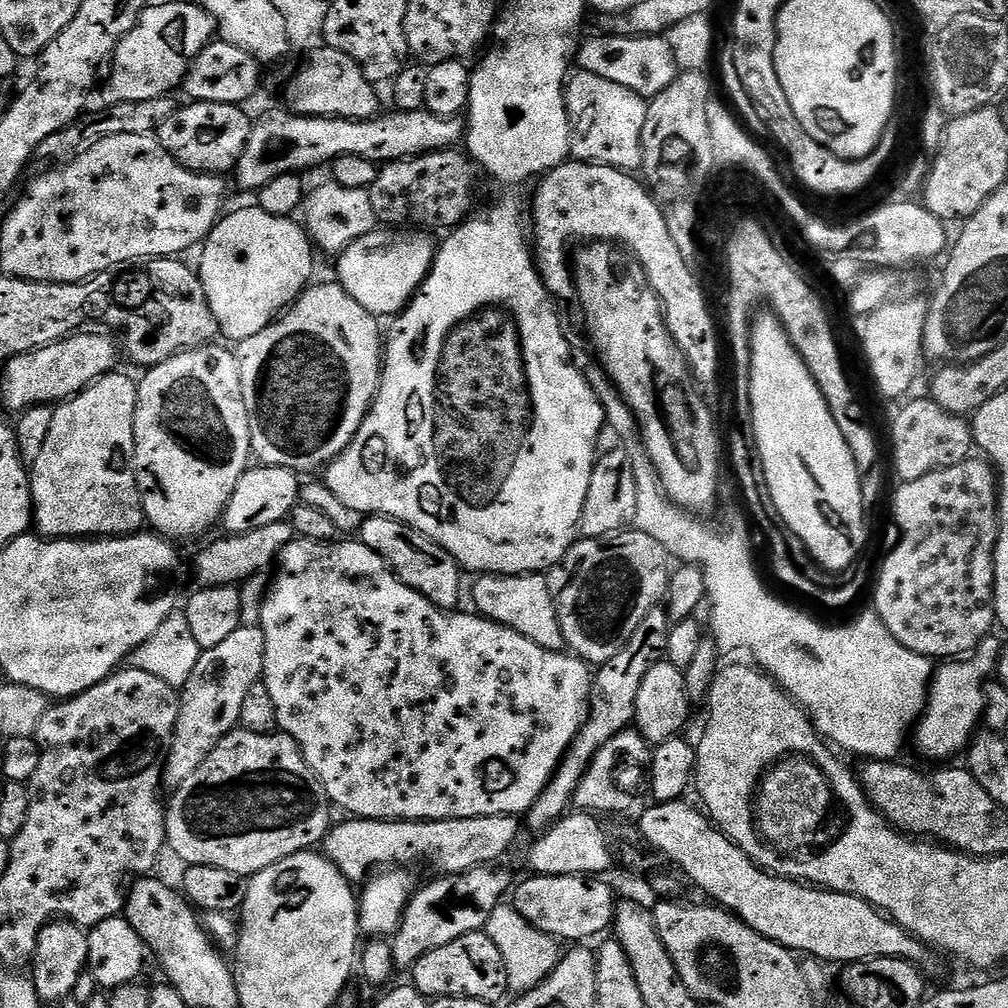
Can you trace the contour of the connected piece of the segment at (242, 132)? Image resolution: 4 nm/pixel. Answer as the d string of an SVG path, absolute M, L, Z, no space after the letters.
M197 100L185 105L185 108L184 105L177 107L176 112L160 124L160 145L191 172L235 173L242 150L246 150L246 142L252 133L253 117L248 117L238 104L211 104Z

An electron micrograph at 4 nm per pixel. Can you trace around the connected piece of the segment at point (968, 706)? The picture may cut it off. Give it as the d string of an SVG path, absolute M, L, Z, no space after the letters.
M995 639L983 640L971 658L960 658L955 662L945 663L935 669L931 684L928 685L928 703L924 706L924 714L920 717L915 729L916 748L928 760L940 760L936 762L948 762L951 756L956 756L965 751L972 743L972 737L976 735L982 724L984 715L984 686L986 681L996 671L996 661L1000 658L1001 645L995 644Z

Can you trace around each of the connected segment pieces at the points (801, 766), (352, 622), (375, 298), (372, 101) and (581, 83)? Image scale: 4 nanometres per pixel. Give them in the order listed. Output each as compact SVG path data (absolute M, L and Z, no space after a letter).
M785 758L779 764L772 765L760 780L760 786L754 801L756 827L764 838L764 843L775 848L777 853L788 854L791 848L804 844L824 824L828 816L828 807L833 807L834 797L828 780L824 777L823 767L808 758Z
M296 538L282 550L278 567L271 577L271 584L264 595L264 600L261 602L258 627L266 638L262 683L266 686L266 690L270 690L270 699L274 702L274 710L278 710L279 731L286 733L290 738L294 738L294 742L300 747L300 753L304 756L304 761L310 766L313 774L319 778L329 801L333 805L341 807L342 810L348 813L349 817L362 820L461 820L462 818L482 818L483 816L523 817L532 809L534 802L538 802L538 798L546 790L548 783L551 782L556 767L564 760L569 746L579 734L580 728L588 721L588 699L592 689L593 673L585 661L569 654L567 651L548 652L542 646L538 646L538 642L530 642L530 638L518 634L513 628L495 624L493 620L485 620L479 614L471 615L467 616L464 610L445 610L434 606L425 596L418 594L418 590L410 590L410 586L406 586L392 573L388 563L378 554L374 554L374 550L370 550L366 545L360 543L359 539L344 538L339 542L321 542Z
M377 230L366 234L362 238L358 238L358 242L354 242L349 246L345 252L339 253L338 263L336 264L336 275L338 277L338 283L340 287L346 290L346 294L350 294L350 298L354 298L354 302L358 302L358 306L362 306L371 314L377 318L395 318L412 303L412 298L415 296L416 291L420 289L421 284L423 284L425 278L428 276L429 270L432 268L432 261L436 258L436 250L438 247L437 241L432 241L433 238L427 231L424 230Z
M325 46L307 53L306 60L288 88L291 111L301 116L329 116L332 120L370 120L381 111L377 89L364 77L354 58Z
M576 74L567 81L568 121L572 127L571 159L585 164L605 164L611 168L640 168L642 126L646 126L648 104L645 97L626 90L606 78Z

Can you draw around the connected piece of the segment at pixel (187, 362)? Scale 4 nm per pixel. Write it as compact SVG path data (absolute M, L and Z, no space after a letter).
M205 346L203 348L192 348L188 352L179 352L174 358L166 362L156 364L155 367L147 369L143 373L144 381L139 381L136 390L136 413L132 429L136 439L136 453L132 467L136 470L136 485L140 491L140 501L144 507L144 519L159 535L172 542L180 540L192 540L200 536L212 523L219 521L224 515L224 508L230 502L242 474L250 467L250 457L253 455L252 439L250 438L250 422L246 414L246 402L242 398L242 382L240 381L240 367L236 361L235 351L227 352L224 348L212 348L216 346Z

